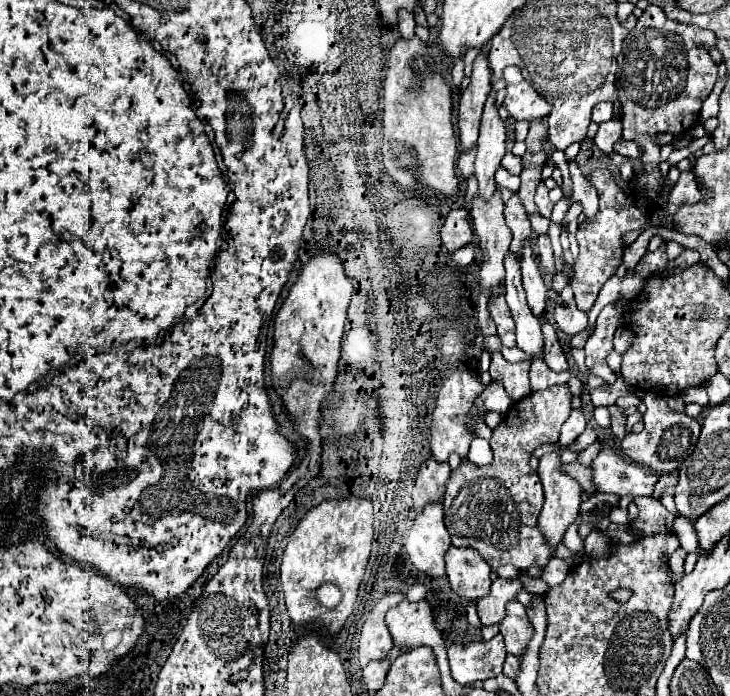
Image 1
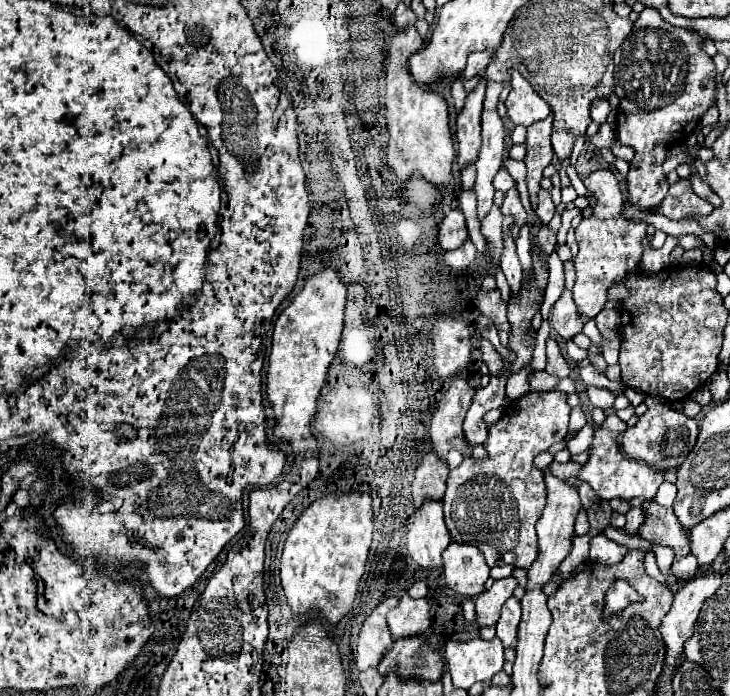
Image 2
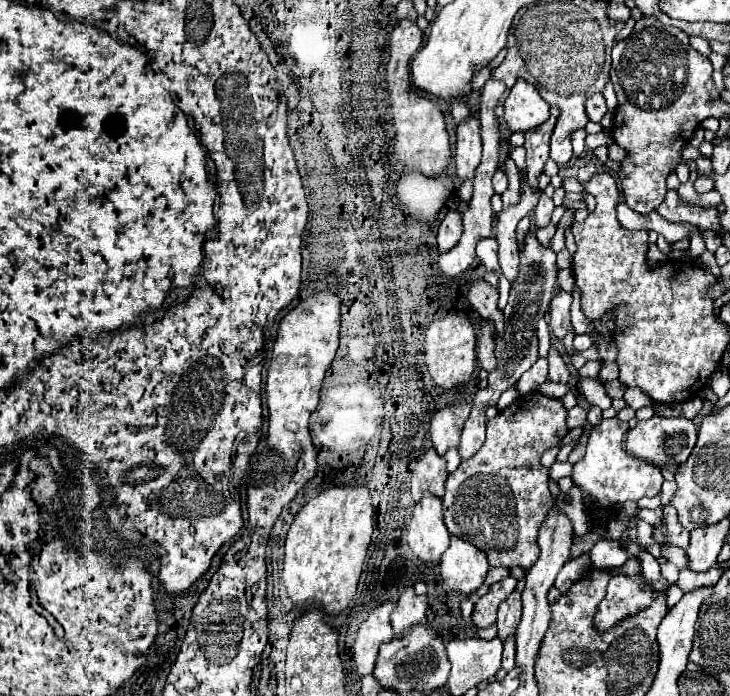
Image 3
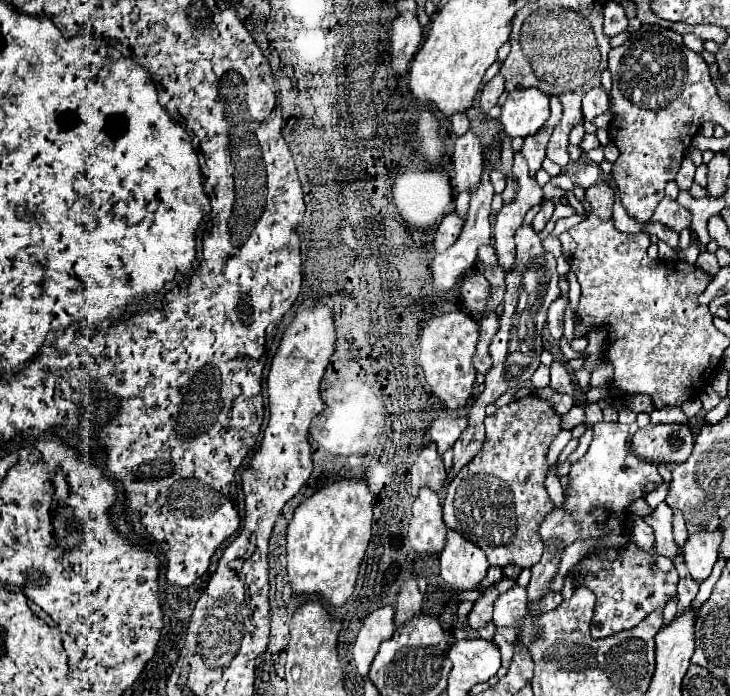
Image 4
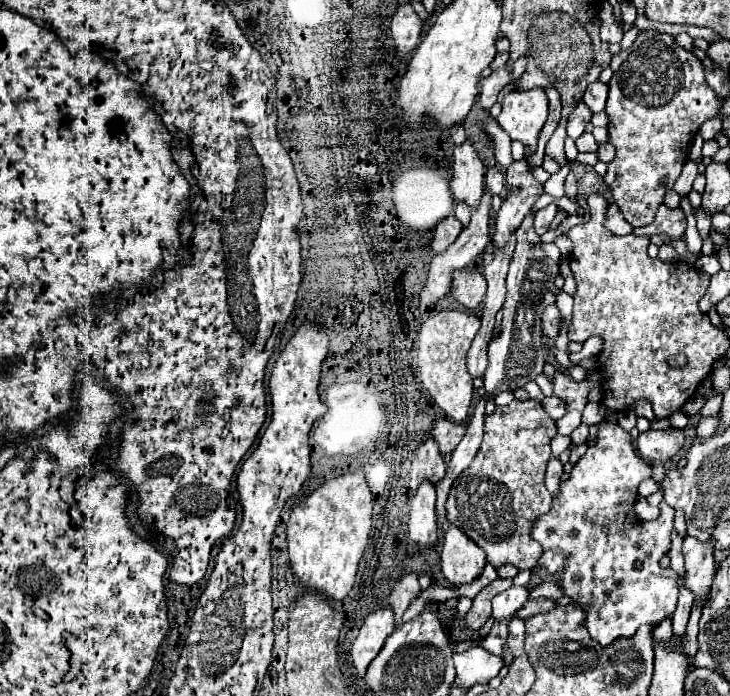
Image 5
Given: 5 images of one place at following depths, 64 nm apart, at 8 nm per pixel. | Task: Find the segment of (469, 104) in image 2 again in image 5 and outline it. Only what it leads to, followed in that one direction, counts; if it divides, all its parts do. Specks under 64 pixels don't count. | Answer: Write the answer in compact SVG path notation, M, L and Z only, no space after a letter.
M470 142L454 148L454 176L450 180L450 190L456 202L466 202L470 208L478 206L484 194L484 174L486 168Z

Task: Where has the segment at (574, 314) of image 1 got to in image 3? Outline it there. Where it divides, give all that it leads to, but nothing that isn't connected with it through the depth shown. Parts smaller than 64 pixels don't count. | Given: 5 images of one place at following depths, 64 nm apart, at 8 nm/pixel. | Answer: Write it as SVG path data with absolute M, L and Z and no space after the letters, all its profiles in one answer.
M560 292L550 304L550 330L552 334L562 340L570 328L570 304L572 296L568 292Z

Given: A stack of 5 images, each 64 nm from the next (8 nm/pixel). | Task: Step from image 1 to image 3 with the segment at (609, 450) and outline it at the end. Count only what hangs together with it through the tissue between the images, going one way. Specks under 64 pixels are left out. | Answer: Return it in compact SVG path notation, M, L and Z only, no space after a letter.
M610 418L596 424L588 438L586 456L574 464L570 478L574 484L590 496L592 500L592 514L600 512L612 512L618 504L624 504L626 500L637 501L642 497L654 497L660 492L660 486L664 482L658 466L652 462L642 462L640 458L634 458L624 448L624 436L628 432L628 424Z

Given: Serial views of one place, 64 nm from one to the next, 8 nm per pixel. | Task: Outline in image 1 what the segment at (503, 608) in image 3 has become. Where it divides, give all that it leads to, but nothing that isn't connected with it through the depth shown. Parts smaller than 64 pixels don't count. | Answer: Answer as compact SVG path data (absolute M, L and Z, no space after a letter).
M518 600L508 602L506 618L498 626L500 626L500 634L504 636L506 650L510 654L514 654L514 656L520 656L524 646L530 640L530 634L532 634L530 626L528 626L528 618L526 618L524 606Z

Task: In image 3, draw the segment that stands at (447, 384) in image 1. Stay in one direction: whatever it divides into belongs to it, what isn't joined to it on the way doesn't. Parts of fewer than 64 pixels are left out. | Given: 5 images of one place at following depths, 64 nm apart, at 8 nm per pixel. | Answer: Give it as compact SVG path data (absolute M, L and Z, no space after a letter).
M456 392L452 406L446 406L432 416L430 438L432 438L432 444L440 456L444 456L444 452L448 448L458 446L460 432L462 432L464 420L470 414L470 408L472 408L470 396L466 392Z

